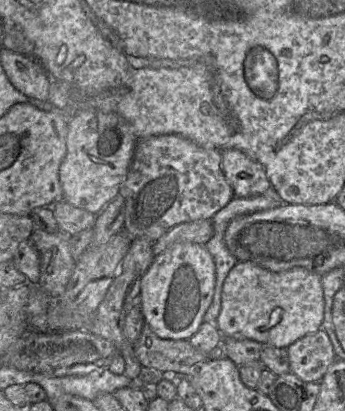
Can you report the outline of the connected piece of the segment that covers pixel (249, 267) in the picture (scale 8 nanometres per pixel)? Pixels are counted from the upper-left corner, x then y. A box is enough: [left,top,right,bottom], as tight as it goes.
[216,261,324,348]

